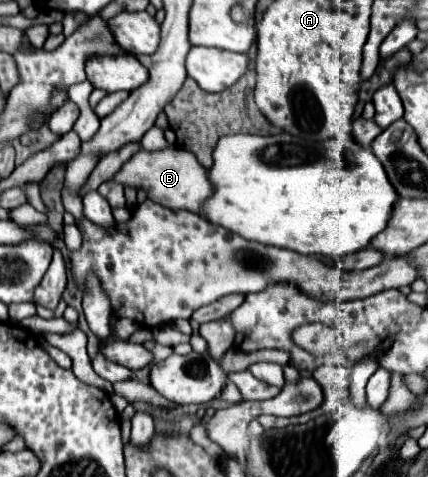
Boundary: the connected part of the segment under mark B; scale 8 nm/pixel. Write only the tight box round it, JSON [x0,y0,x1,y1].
[115,149,213,215]

